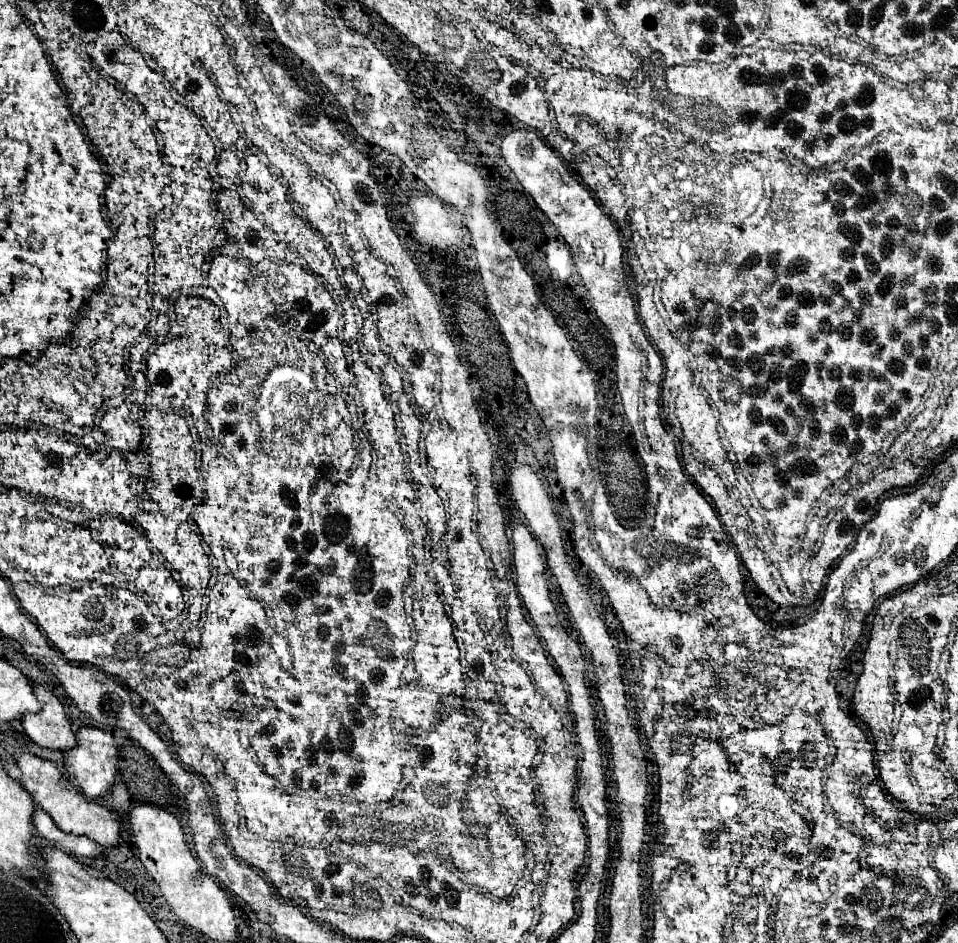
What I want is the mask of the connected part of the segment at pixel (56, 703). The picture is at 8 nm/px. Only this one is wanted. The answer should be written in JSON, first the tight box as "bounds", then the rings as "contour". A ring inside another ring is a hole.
{"bounds":[22,686,76,750],"contour":[[[34,686],[36,698],[42,702],[42,712],[22,716],[24,732],[42,748],[50,750],[70,750],[74,748],[76,734],[72,730],[70,720],[64,714],[60,700],[44,690],[42,686]]]}

